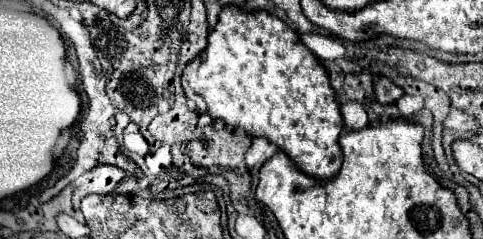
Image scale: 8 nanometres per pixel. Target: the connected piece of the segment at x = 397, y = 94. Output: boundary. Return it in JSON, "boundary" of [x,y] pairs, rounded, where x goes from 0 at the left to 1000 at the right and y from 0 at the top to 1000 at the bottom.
{"boundary":[[[789,326],[789,335],[776,351],[776,418],[781,418],[785,435],[793,435],[793,444],[822,427],[830,402],[834,402],[834,377],[830,377],[826,360],[818,360],[814,343],[805,343],[801,326]]]}

